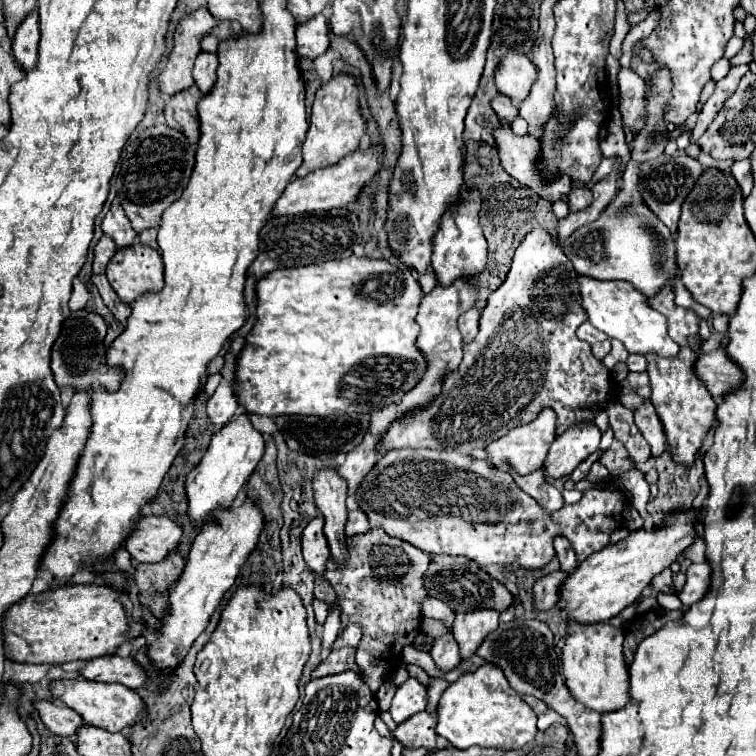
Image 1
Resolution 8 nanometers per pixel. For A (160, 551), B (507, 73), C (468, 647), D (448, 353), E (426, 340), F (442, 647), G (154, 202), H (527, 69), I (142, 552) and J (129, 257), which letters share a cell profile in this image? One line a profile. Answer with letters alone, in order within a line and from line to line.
A I
B H
C
D E
F
G
J

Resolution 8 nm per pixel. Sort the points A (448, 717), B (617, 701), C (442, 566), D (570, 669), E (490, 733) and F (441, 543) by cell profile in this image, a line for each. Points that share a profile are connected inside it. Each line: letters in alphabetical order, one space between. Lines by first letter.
A E
B D
C
F

